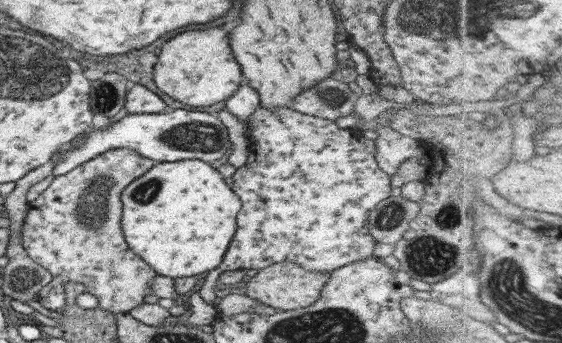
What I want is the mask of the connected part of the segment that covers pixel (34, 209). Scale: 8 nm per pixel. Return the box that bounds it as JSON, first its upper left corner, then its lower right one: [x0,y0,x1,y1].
[22,148,156,313]

